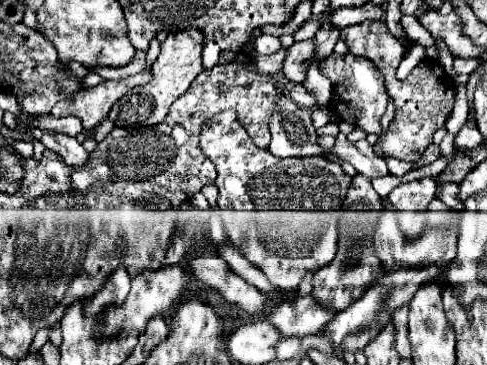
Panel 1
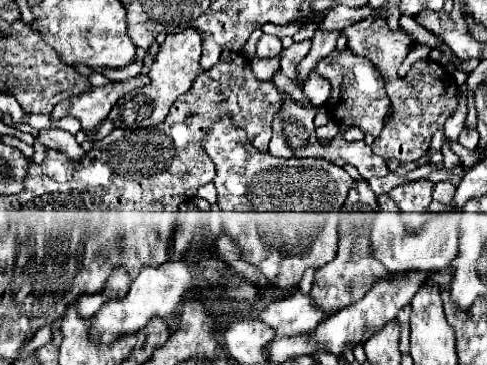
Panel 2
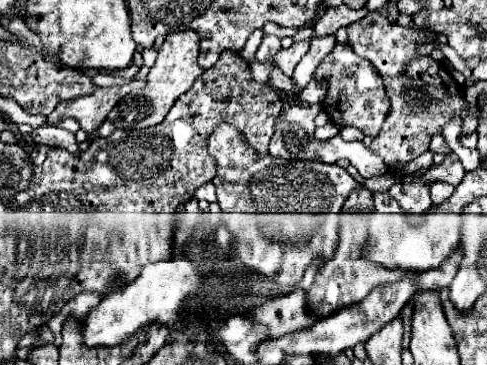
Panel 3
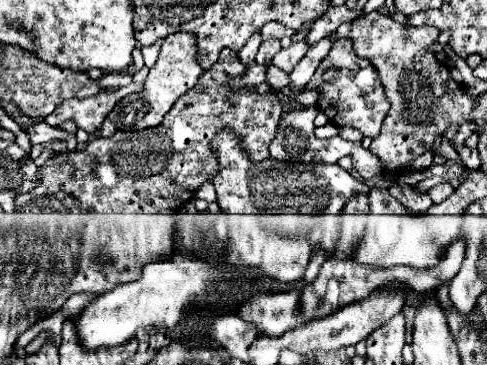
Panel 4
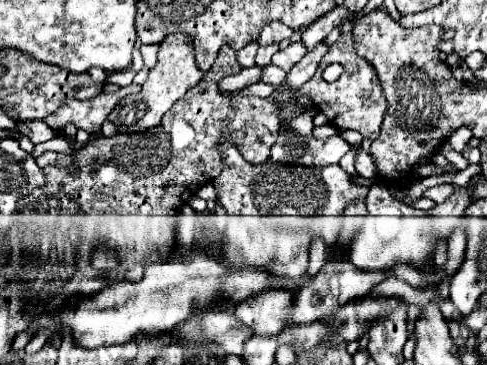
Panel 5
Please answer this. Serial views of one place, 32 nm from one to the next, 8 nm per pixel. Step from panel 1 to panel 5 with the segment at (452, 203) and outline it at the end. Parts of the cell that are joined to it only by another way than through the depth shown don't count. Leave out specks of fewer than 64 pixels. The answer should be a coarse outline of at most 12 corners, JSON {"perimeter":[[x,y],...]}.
{"perimeter":[[452,184],[426,190],[424,196],[442,204],[452,192]]}

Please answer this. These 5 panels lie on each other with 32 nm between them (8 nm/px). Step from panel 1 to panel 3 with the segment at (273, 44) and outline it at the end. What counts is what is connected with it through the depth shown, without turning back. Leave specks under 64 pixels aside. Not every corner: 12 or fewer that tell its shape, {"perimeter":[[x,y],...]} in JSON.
{"perimeter":[[264,36],[256,60],[270,60],[278,54],[280,38]]}

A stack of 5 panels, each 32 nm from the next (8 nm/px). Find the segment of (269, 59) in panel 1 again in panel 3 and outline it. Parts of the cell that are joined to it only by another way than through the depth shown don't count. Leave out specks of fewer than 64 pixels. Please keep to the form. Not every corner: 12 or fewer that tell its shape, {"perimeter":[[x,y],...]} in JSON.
{"perimeter":[[252,60],[250,72],[256,82],[268,82],[276,68],[274,60]]}

